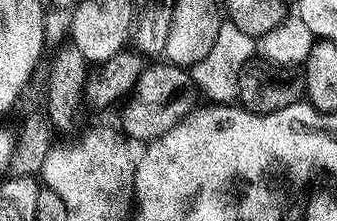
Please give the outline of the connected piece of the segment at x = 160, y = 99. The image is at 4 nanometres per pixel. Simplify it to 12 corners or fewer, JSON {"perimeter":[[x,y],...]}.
{"perimeter":[[147,64],[120,129],[149,143],[195,108],[185,68]]}

